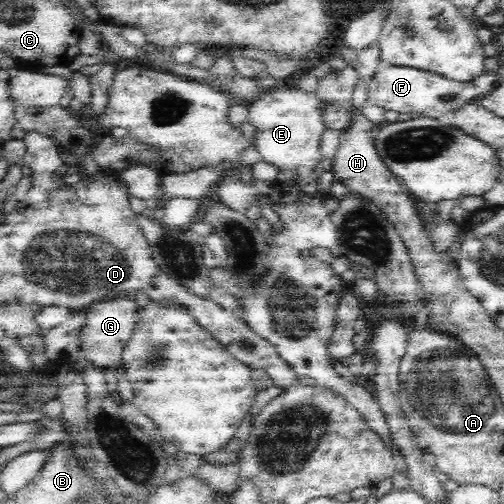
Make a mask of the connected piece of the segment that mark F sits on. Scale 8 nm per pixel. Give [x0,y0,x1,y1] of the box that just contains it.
[368,65,498,119]

